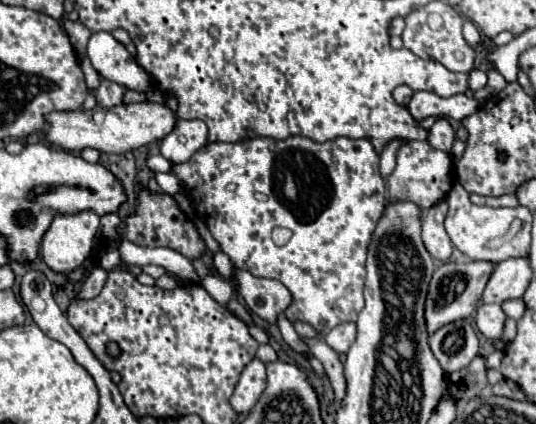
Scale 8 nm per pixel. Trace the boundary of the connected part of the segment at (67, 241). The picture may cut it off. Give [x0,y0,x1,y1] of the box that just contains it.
[41,213,99,273]

